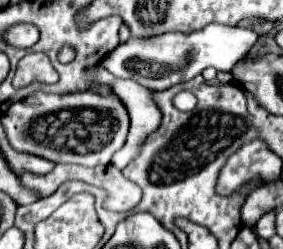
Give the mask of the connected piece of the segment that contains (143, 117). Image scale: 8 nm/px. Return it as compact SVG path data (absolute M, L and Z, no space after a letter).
M97 64L97 68L93 68L89 74L91 74L91 78L95 78L95 82L113 86L113 92L119 96L119 100L127 106L127 110L129 110L129 114L131 114L131 128L129 128L127 142L125 142L125 146L123 146L119 152L113 154L113 160L111 160L117 168L125 168L125 166L127 166L127 164L141 152L139 148L145 144L145 138L151 136L153 132L157 132L159 126L161 126L161 110L159 110L159 106L157 106L155 100L153 100L153 92L155 92L155 90L143 88L141 84L135 84L135 82L125 80L125 78L111 76L111 72L103 70L103 64Z

